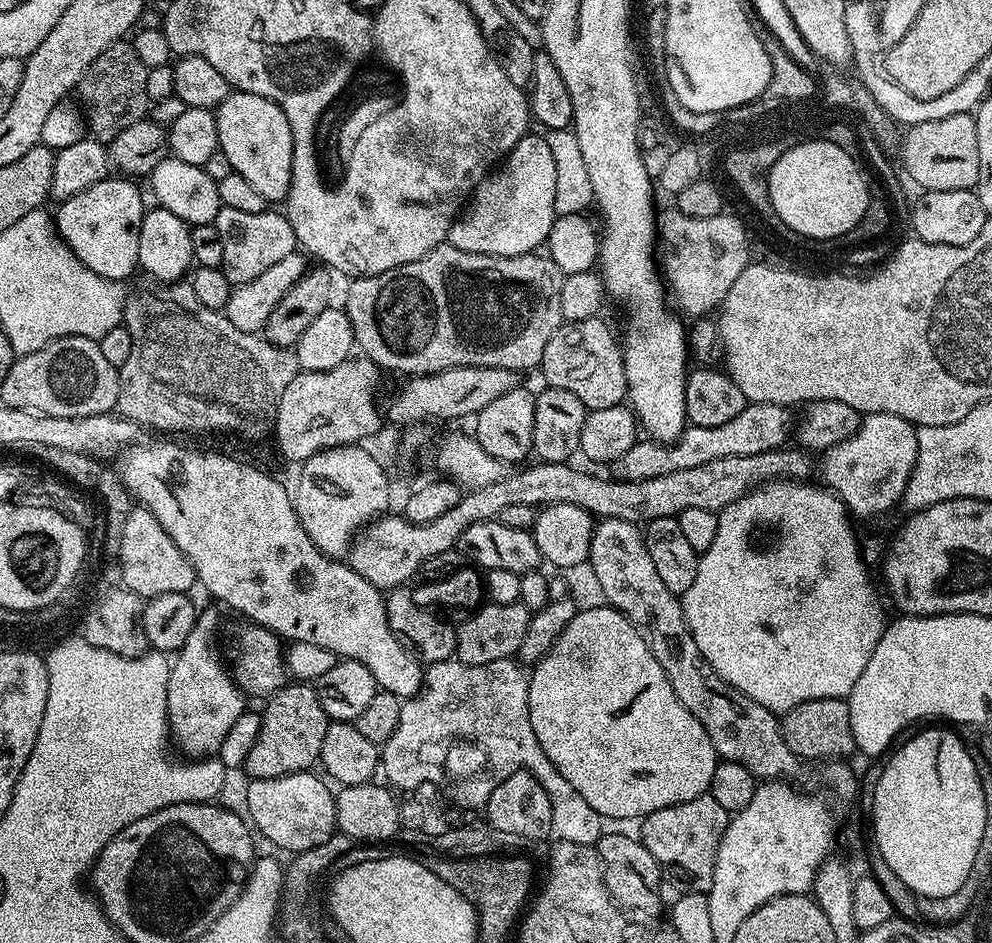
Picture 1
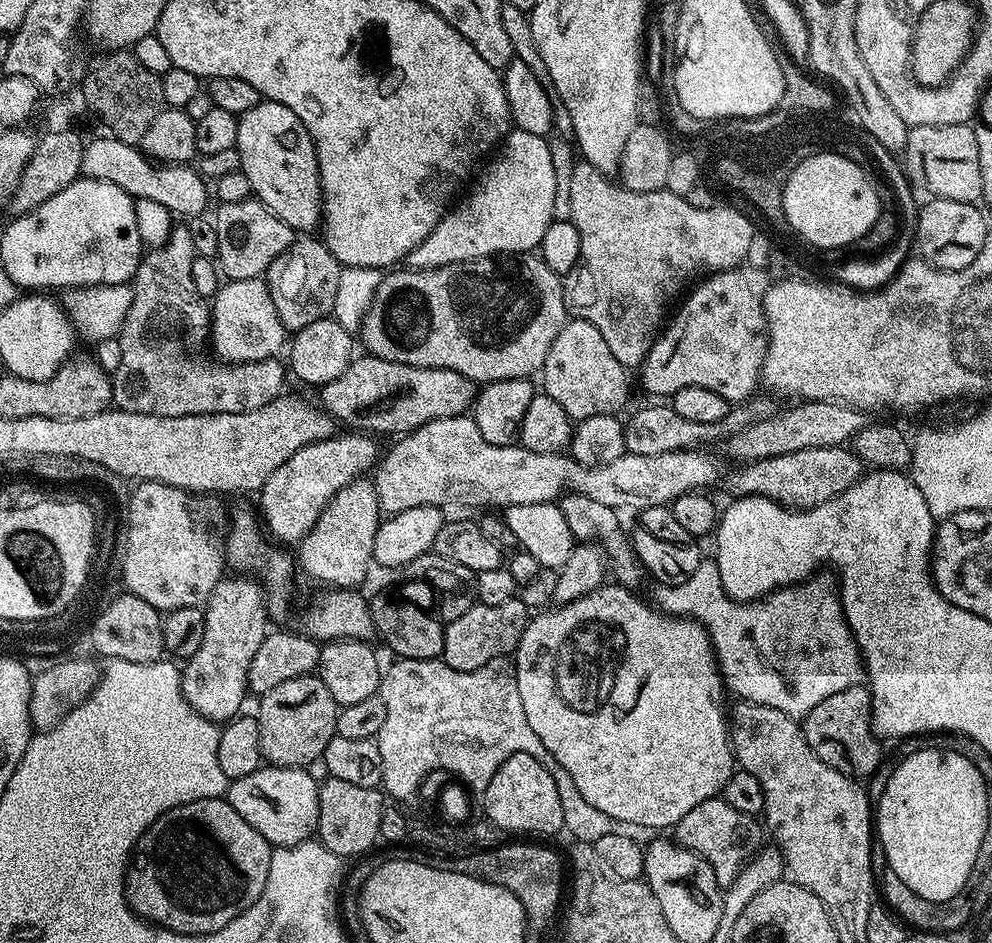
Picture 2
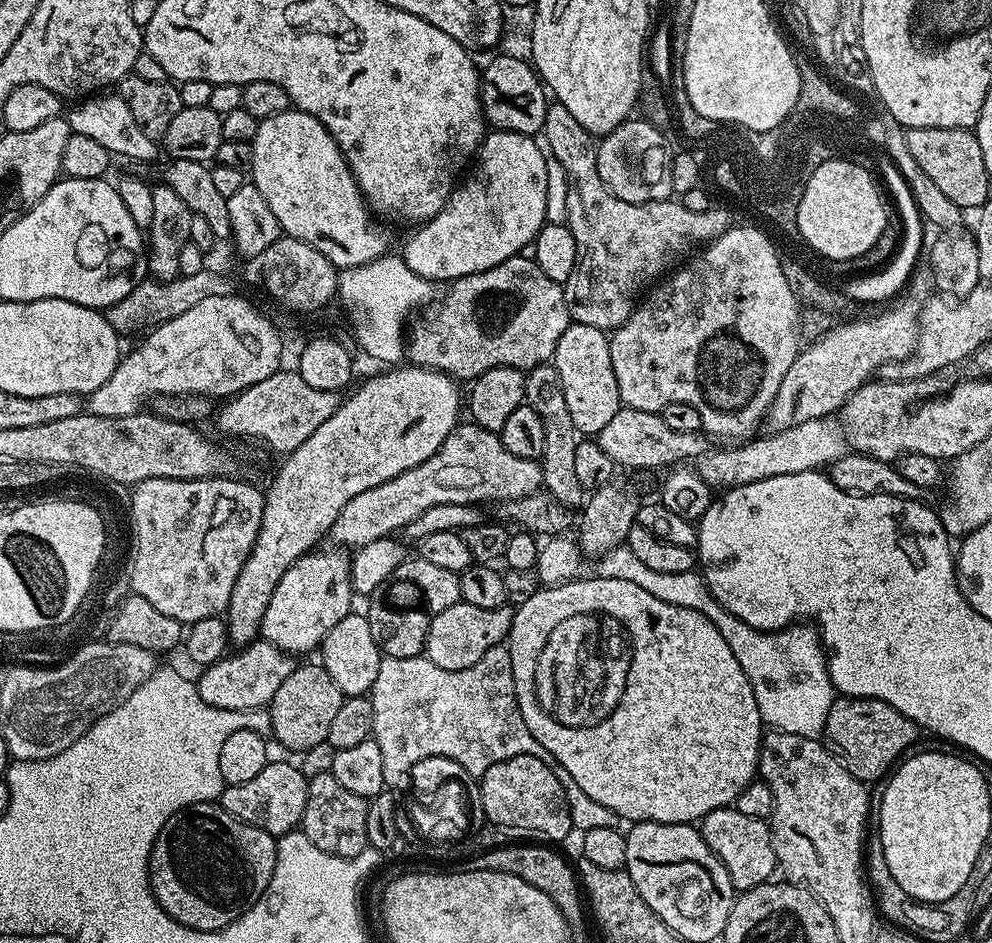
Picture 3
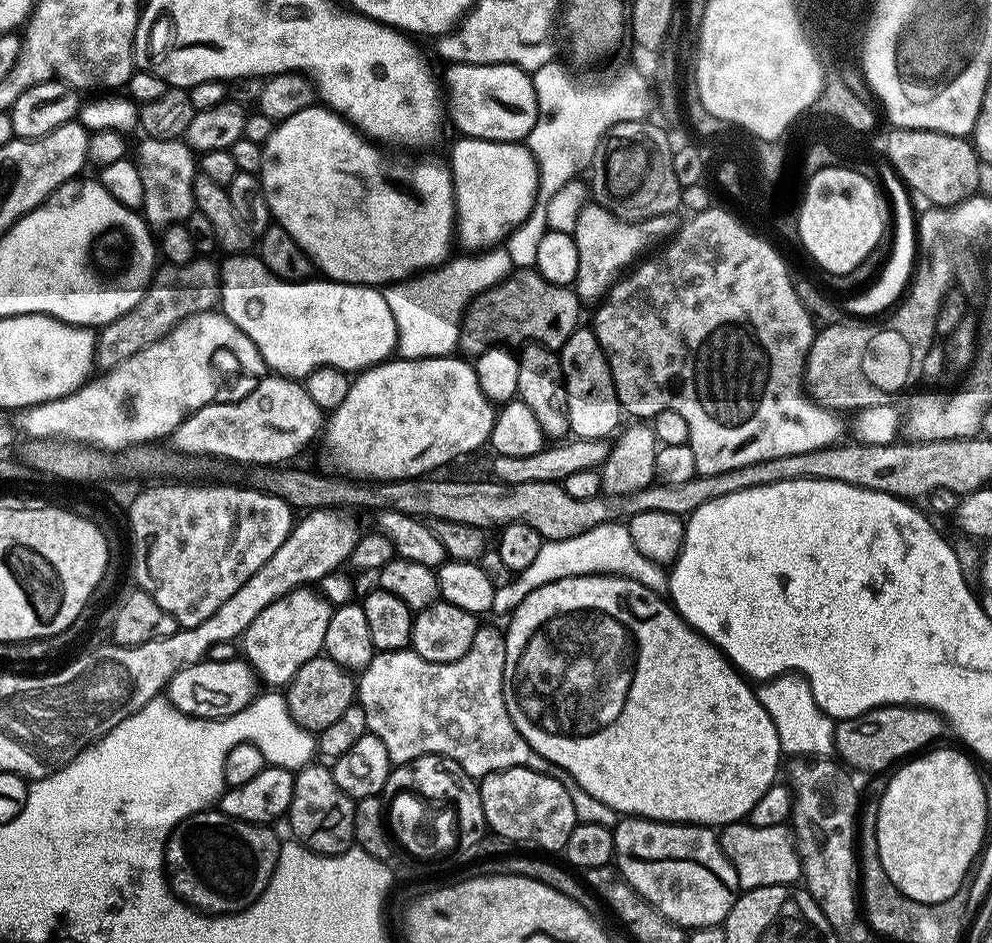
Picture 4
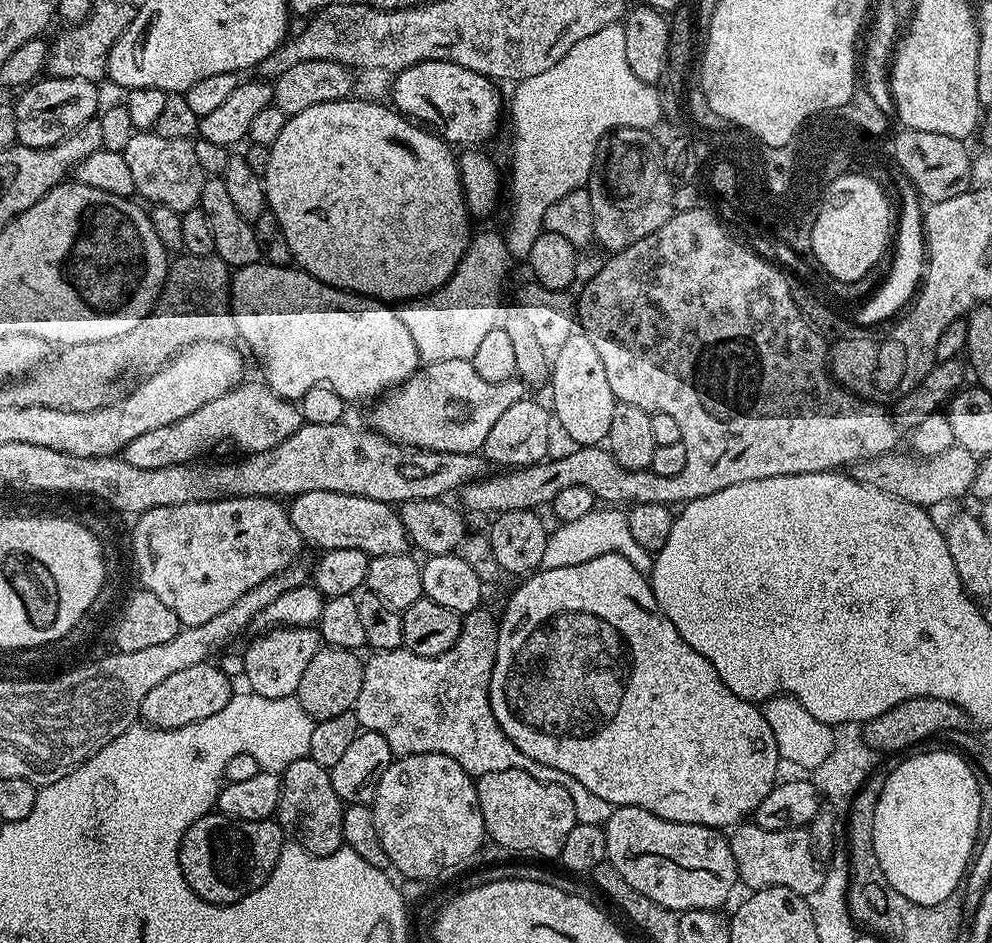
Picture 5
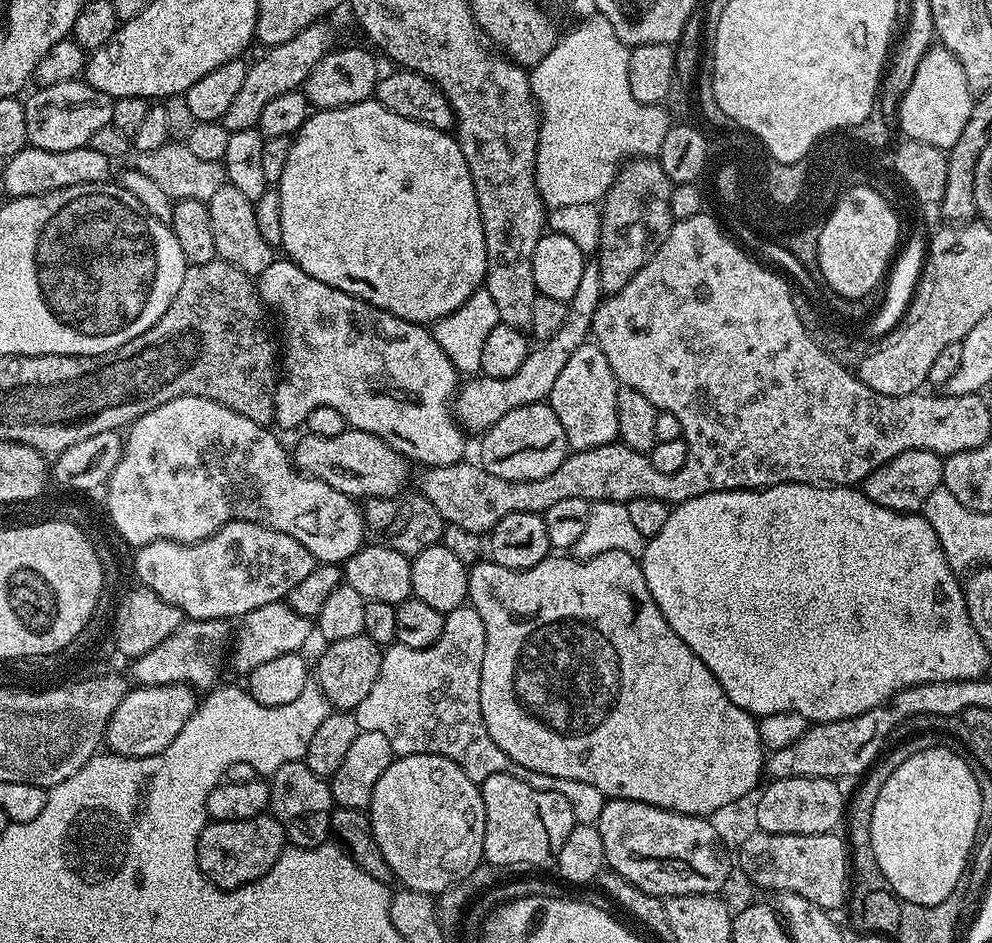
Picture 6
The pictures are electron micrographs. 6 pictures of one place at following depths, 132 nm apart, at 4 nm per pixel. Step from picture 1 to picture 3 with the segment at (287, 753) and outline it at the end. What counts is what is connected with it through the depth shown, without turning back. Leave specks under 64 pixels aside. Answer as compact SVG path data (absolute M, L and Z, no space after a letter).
M301 663L292 671L290 678L286 678L282 686L278 686L278 691L274 694L270 705L271 735L276 736L277 742L282 747L289 748L292 752L308 752L319 744L323 745L327 741L330 726L344 700L342 690L338 690L334 678L326 674L323 664Z

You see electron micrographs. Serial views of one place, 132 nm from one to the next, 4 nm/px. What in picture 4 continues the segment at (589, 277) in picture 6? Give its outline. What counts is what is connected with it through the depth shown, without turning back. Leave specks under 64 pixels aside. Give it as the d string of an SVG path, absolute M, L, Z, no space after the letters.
M459 355L435 356L425 360L405 360L403 358L389 358L382 364L376 364L372 368L365 368L352 380L350 390L346 390L346 399L342 401L342 406L331 409L326 420L326 427L322 432L324 448L328 451L328 464L333 473L344 478L351 478L361 482L379 482L382 480L415 480L427 477L435 468L444 468L451 460L456 460L459 456L468 456L471 452L476 452L480 447L489 443L492 435L492 427L496 421L497 409L492 401L482 394L482 388L478 386L475 367L467 359Z

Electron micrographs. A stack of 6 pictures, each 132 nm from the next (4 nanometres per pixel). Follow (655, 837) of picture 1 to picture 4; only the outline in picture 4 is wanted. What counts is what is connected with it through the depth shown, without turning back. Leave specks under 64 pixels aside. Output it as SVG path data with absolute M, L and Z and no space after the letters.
M747 822L723 825L719 829L720 848L726 854L730 866L738 874L741 889L762 886L795 885L801 879L800 855L796 852L796 841L783 824L778 826L754 826Z

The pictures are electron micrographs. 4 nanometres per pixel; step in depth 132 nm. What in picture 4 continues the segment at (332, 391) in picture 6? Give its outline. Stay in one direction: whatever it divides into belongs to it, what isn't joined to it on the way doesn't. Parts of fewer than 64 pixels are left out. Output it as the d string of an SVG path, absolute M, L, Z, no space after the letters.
M228 254L219 261L220 269L220 303L226 318L230 318L230 322L234 322L234 326L238 326L238 330L242 330L242 334L246 334L246 338L250 338L250 342L254 342L254 346L258 346L258 354L262 354L262 358L266 362L266 366L277 376L287 376L289 378L303 378L311 374L315 368L321 364L330 366L331 368L340 368L346 373L356 374L365 368L372 368L376 364L382 364L396 352L396 327L394 326L394 316L390 314L390 306L386 306L386 298L383 291L379 287L369 286L367 284L343 284L337 280L329 280L327 278L309 278L306 280L280 280L274 275L269 268L260 261L259 255L256 254Z

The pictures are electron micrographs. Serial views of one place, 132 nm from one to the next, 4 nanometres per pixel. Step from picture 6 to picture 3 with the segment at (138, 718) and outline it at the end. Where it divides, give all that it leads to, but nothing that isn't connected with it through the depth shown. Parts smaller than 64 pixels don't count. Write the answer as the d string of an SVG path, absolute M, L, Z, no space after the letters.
M257 638L251 644L245 644L236 653L225 655L223 659L214 664L209 664L200 672L200 680L195 681L198 694L202 702L210 706L218 706L222 710L242 710L243 712L252 712L255 708L267 709L271 705L274 694L278 691L278 686L290 678L292 671L298 667L297 661L289 653L283 652L278 646L274 646L270 641Z

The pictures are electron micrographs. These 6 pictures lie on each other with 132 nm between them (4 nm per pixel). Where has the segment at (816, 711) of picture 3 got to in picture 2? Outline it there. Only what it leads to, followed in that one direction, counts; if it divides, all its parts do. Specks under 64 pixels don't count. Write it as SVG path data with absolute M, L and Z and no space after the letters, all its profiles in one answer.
M704 558L686 582L678 582L678 586L659 585L655 589L654 604L667 615L691 618L708 629L712 649L716 651L716 663L724 677L724 687L731 695L733 692L740 700L782 710L793 718L803 718L818 706L818 702L830 698L830 694L838 694L838 690L846 690L851 684L861 683L866 676L860 649L844 621L837 581L820 575L813 574L798 584L781 586L759 600L745 602L733 600L724 593L715 559Z

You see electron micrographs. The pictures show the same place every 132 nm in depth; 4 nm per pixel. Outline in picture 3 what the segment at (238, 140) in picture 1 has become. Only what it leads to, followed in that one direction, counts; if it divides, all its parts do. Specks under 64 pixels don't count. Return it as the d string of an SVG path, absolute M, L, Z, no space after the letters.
M295 110L274 114L274 118L257 123L251 146L251 183L262 190L262 198L266 198L266 206L274 210L274 218L278 218L283 235L293 236L314 246L318 254L326 254L326 258L330 258L337 270L374 262L380 256L389 255L387 232L372 225L373 213L360 193L342 150L318 118Z

